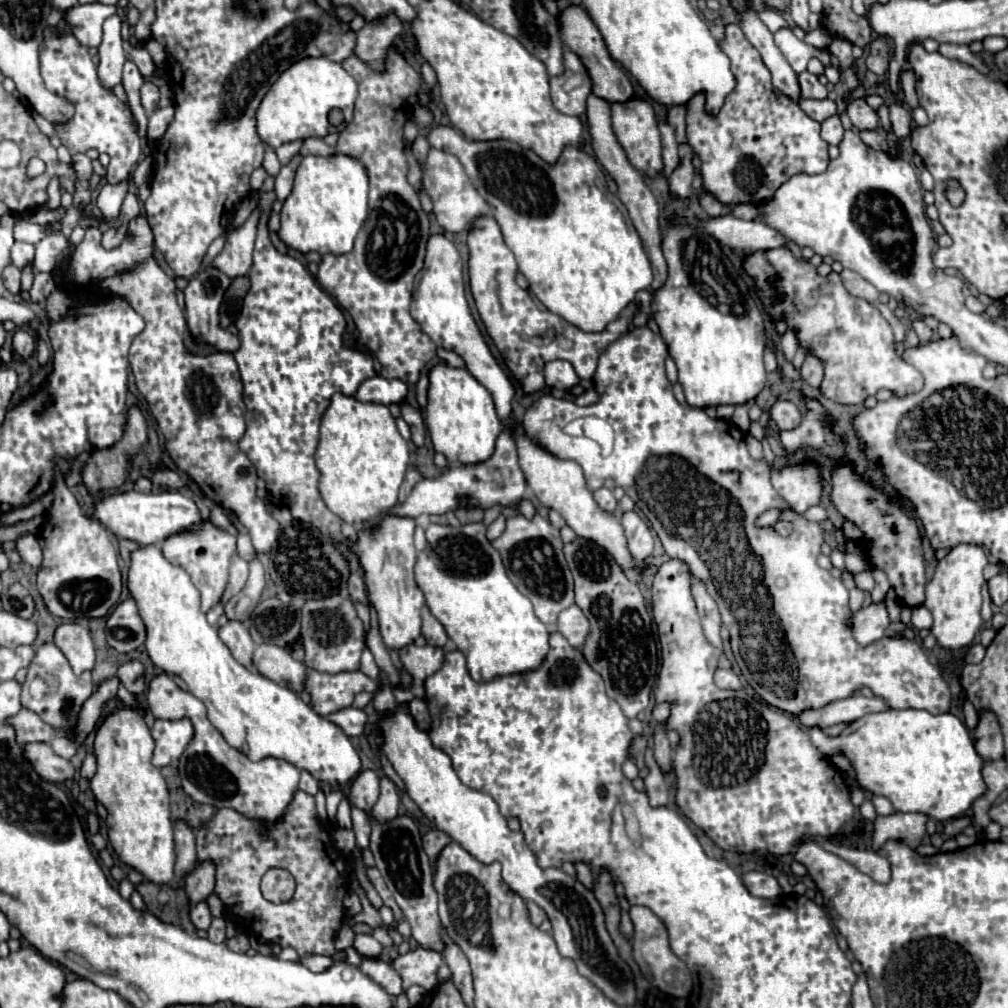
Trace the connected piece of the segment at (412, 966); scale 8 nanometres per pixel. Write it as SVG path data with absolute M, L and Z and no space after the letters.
M416 946L404 956L398 956L392 966L400 972L404 980L404 990L412 984L418 984L426 990L432 990L438 986L438 968L444 964L442 954L438 950L426 950L424 946Z

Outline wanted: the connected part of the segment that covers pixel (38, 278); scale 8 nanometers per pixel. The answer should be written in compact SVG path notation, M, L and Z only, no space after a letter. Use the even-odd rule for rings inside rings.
M41 272L36 274L29 291L31 302L37 303L42 299L45 300L56 288L52 273Z

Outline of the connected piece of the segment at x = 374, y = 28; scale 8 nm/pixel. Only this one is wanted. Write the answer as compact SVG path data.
M388 16L382 22L370 22L356 34L354 56L368 64L370 70L384 74L388 52L394 48L394 38L402 32L404 26L398 18Z

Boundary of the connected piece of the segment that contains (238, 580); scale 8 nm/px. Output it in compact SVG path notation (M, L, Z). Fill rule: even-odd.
M234 552L232 564L230 564L230 578L228 578L224 596L236 596L244 588L246 580L248 580L248 562L244 558L240 558L238 552Z

